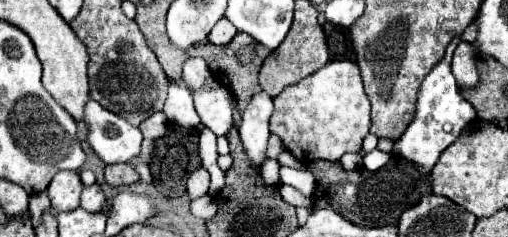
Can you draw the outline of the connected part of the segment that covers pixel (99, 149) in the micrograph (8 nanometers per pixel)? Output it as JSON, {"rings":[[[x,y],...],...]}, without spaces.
{"rings":[[[93,100],[85,108],[85,124],[87,142],[105,164],[129,162],[139,154],[143,140],[141,130]]]}

